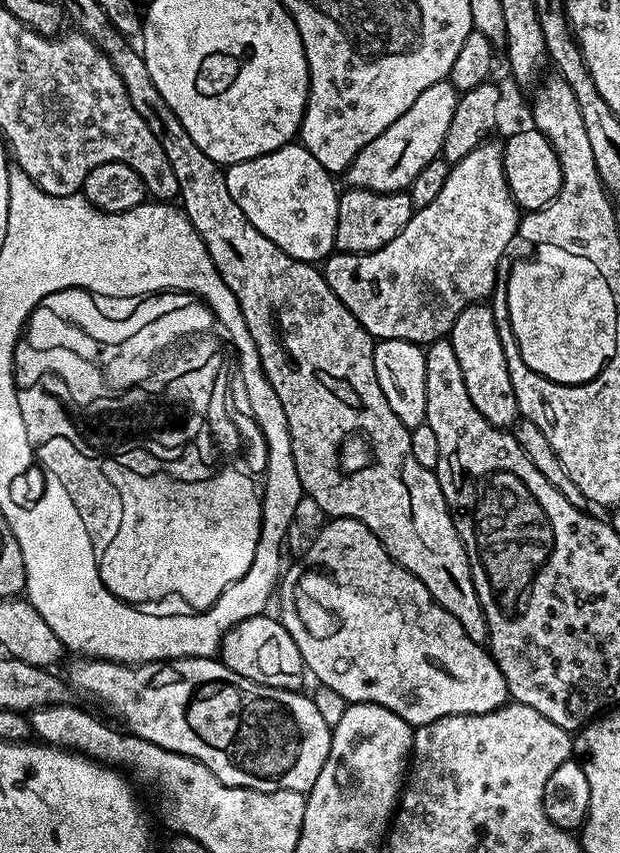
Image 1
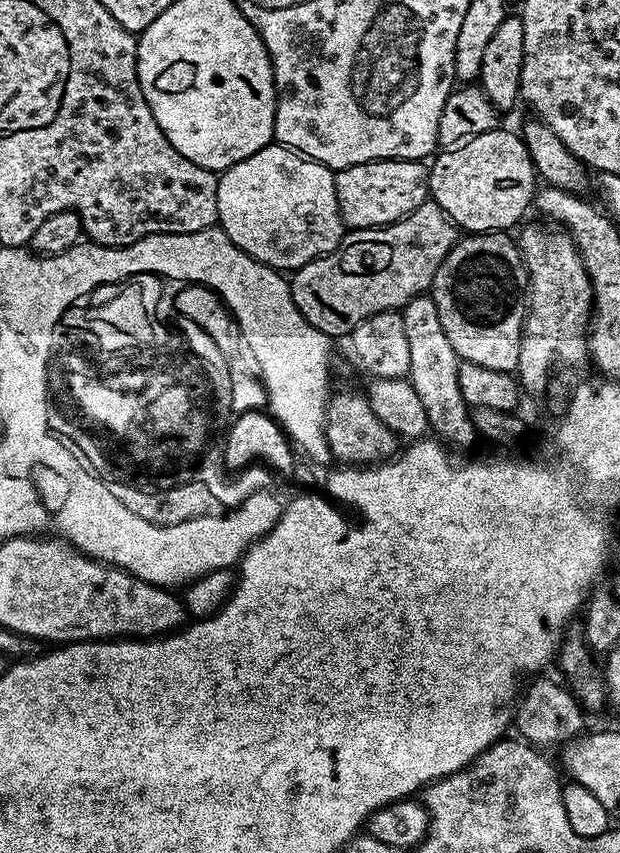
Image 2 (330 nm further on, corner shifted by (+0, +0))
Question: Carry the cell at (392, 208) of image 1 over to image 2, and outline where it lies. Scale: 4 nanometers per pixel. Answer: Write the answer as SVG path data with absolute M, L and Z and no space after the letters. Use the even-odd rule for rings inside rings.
M371 160L335 173L340 219L349 229L384 228L406 218L429 199L429 165L419 160Z

